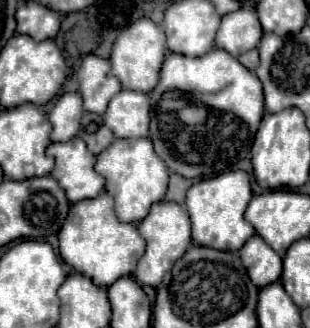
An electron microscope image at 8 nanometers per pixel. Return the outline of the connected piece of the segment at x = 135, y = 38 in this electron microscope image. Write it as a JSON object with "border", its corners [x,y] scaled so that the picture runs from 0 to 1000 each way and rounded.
{"border":[[[452,55],[439,67],[419,67],[394,104],[374,116],[361,140],[355,195],[368,213],[368,232],[394,250],[394,268],[406,274],[445,274],[445,280],[484,280],[510,256],[516,207],[535,171],[535,104],[529,91],[497,73],[484,55]]]}

